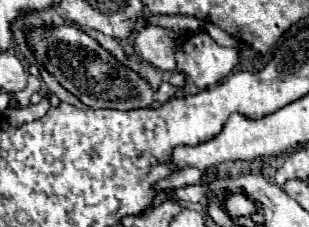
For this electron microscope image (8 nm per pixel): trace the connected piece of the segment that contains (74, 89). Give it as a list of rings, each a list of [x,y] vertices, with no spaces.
[[[40,25],[24,29],[26,43],[38,61],[66,91],[92,109],[148,109],[156,105],[156,89],[136,71],[120,63],[96,39],[74,25]]]

